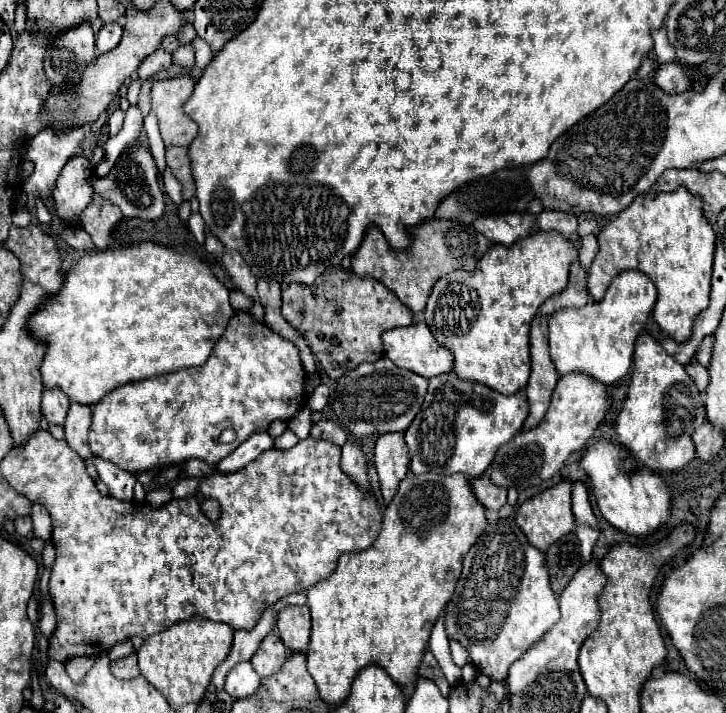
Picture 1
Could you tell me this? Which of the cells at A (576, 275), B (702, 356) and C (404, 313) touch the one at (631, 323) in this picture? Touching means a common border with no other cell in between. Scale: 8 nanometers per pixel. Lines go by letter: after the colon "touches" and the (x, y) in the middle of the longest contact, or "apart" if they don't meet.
A: touches (569, 306)
B: apart
C: apart

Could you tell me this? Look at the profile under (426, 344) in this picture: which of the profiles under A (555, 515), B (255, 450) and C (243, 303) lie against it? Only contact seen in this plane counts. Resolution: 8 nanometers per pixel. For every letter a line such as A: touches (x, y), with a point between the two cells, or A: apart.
A: apart
B: apart
C: apart

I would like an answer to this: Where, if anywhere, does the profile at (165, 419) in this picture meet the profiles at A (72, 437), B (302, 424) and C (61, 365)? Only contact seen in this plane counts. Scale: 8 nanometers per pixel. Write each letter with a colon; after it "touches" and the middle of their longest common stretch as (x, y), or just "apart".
A: touches (88, 431)
B: touches (297, 412)
C: touches (171, 372)

